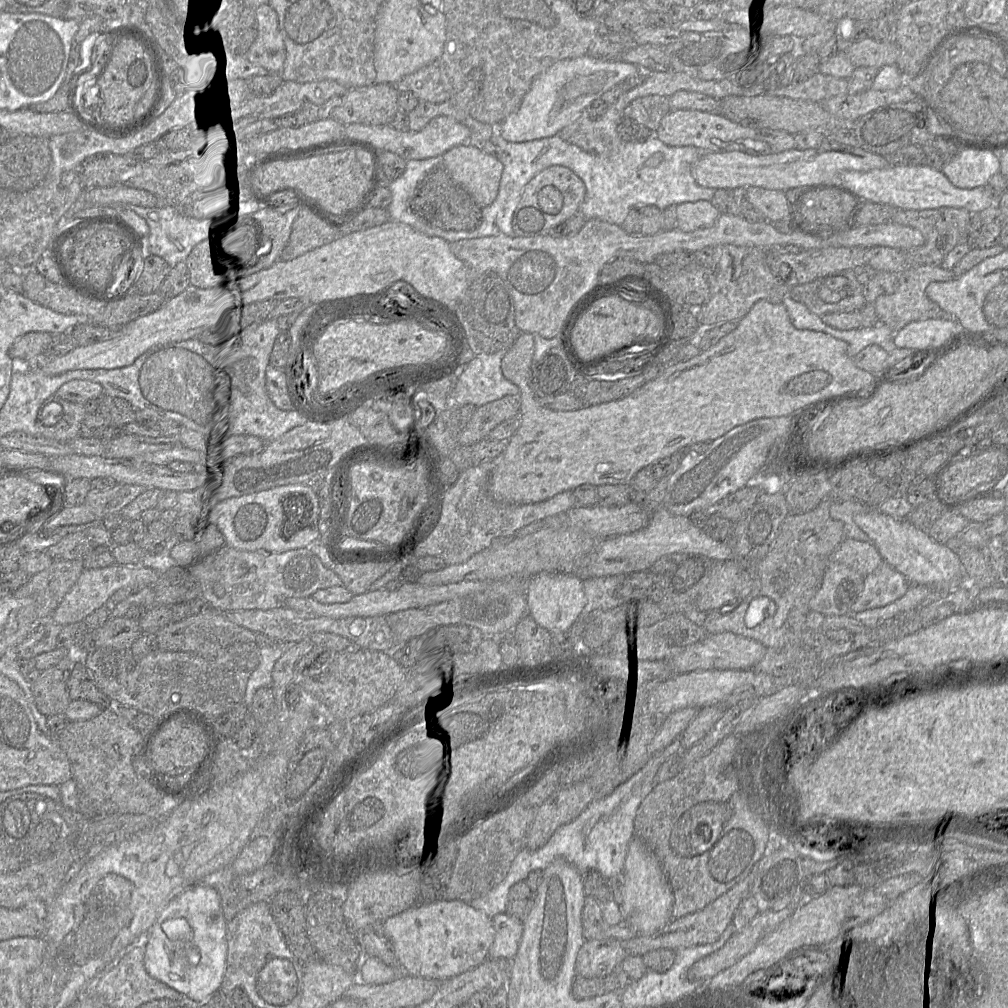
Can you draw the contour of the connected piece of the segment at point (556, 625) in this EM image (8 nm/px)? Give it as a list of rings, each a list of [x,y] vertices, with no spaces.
[[[538,573],[529,578],[525,599],[528,616],[550,634],[565,633],[578,619],[586,605],[583,580],[571,574]]]

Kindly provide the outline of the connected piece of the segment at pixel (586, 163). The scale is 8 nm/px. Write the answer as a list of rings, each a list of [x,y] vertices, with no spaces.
[[[495,133],[490,141],[496,146],[496,158],[503,164],[498,194],[495,200],[482,209],[482,218],[476,229],[471,231],[443,230],[426,223],[419,232],[444,239],[449,244],[462,239],[488,236],[514,235],[512,217],[525,185],[543,169],[561,165],[571,169],[585,184],[586,194],[580,213],[585,221],[597,218],[621,225],[630,209],[635,206],[654,205],[662,210],[671,205],[699,200],[712,200],[716,189],[695,182],[691,176],[692,165],[705,153],[696,146],[669,146],[656,133],[644,141],[622,141],[616,151],[608,156],[589,153],[576,145],[564,141],[558,135],[526,141],[511,142]]]

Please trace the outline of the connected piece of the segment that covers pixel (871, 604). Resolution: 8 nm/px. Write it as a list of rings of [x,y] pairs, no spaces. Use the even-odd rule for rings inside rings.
[[[883,560],[873,573],[864,577],[862,590],[854,600],[850,614],[884,607],[904,596],[909,588],[910,582]]]

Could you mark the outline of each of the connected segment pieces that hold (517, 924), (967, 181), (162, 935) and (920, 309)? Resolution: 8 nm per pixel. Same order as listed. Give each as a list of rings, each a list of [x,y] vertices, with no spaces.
[[[507,913],[492,918],[495,937],[488,951],[488,959],[512,960],[517,954],[524,924]]]
[[[963,150],[942,168],[942,173],[956,187],[971,189],[987,185],[990,178],[1000,171],[1000,156],[997,152],[985,150]]]
[[[203,883],[172,898],[143,938],[144,966],[154,979],[182,993],[190,1004],[207,1001],[216,994],[224,977],[227,921],[218,892]]]
[[[922,265],[912,266],[908,268],[899,275],[898,287],[896,291],[892,294],[879,296],[873,303],[879,322],[883,323],[893,332],[897,332],[905,325],[914,321],[948,317],[946,316],[946,313],[936,303],[934,303],[927,297],[926,288],[931,282],[946,282],[954,280],[955,278],[955,274],[952,270],[944,269],[941,266]]]

